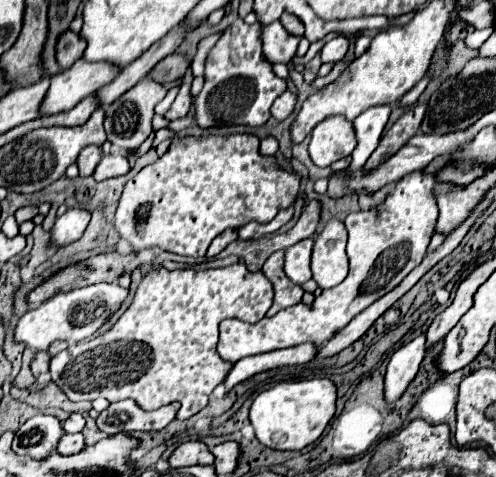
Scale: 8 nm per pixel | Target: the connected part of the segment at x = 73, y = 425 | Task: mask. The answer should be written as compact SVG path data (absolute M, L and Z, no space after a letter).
M70 414L70 418L64 422L64 432L76 434L76 432L82 432L84 426L86 426L86 418L82 414Z

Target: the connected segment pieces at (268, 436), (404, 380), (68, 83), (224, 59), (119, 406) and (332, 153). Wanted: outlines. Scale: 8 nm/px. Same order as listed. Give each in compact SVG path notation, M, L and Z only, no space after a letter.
M330 378L280 382L260 392L250 408L250 422L256 430L256 438L274 450L302 450L314 444L336 414L336 392L338 388Z
M422 334L392 354L392 358L388 362L386 378L384 378L384 400L388 404L400 400L400 396L406 392L406 388L418 374L418 368L424 360L424 352L426 352L424 342L426 340Z
M76 60L68 70L62 70L56 76L50 76L50 88L40 104L40 116L52 116L72 110L78 102L88 98L118 72L112 72L108 64L92 64L86 60Z
M238 18L212 48L206 60L206 82L196 96L196 122L202 128L218 124L260 126L270 118L270 106L286 90L286 80L278 78L262 56L262 27L260 23L250 25Z
M134 400L114 402L104 412L100 412L96 424L106 434L118 434L118 432L140 432L140 430L162 430L168 426L178 412L180 404L168 404L158 410L146 412L140 408Z
M336 114L324 118L314 126L308 152L316 166L330 166L332 162L336 162L336 156L352 154L354 146L356 138L352 122Z

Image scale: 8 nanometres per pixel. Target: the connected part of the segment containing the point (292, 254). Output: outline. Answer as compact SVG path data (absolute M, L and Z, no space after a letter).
M306 238L306 240L300 240L298 244L294 244L294 246L290 246L286 250L284 272L296 284L304 284L304 282L308 282L312 278L312 272L310 272L312 246L314 246L314 240Z

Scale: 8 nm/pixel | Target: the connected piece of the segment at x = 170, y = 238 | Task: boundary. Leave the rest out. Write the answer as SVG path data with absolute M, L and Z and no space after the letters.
M226 134L226 136L206 136L206 138L198 138L198 136L174 136L170 148L152 164L144 166L136 176L132 176L126 186L124 192L120 196L118 208L116 208L116 216L114 216L114 226L120 234L120 238L124 238L126 242L130 242L134 252L140 252L144 248L162 248L166 252L174 252L174 254L182 254L182 256L204 256L210 242L224 230L228 228L242 228L248 222L258 222L258 224L268 224L280 210L290 208L296 202L296 196L300 192L300 174L298 172L286 172L284 168L278 166L276 156L264 156L260 154L260 138L254 134Z

